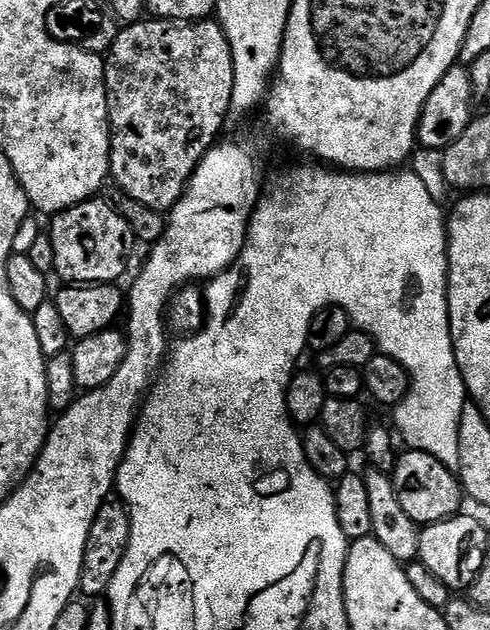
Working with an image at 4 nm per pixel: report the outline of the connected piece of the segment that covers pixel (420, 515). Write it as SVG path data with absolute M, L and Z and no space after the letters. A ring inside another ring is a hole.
M402 451L398 455L397 465L393 467L391 475L399 503L418 526L449 520L462 511L461 503L466 503L465 490L456 471L443 466L439 458L426 452Z

